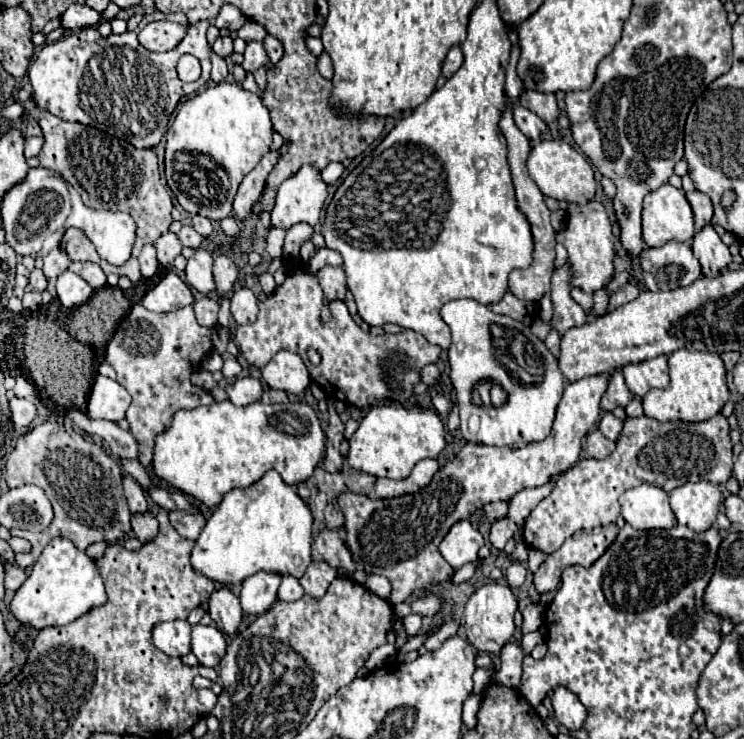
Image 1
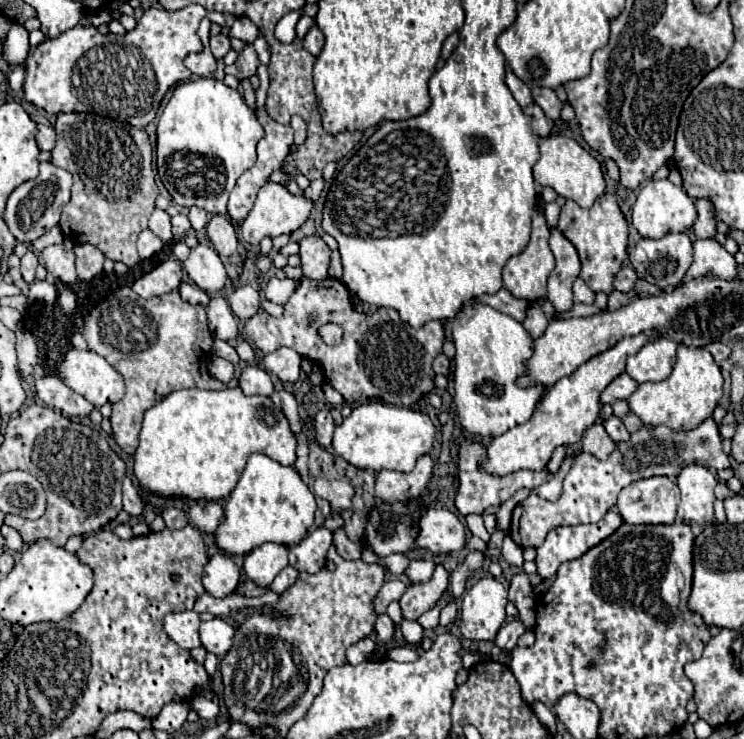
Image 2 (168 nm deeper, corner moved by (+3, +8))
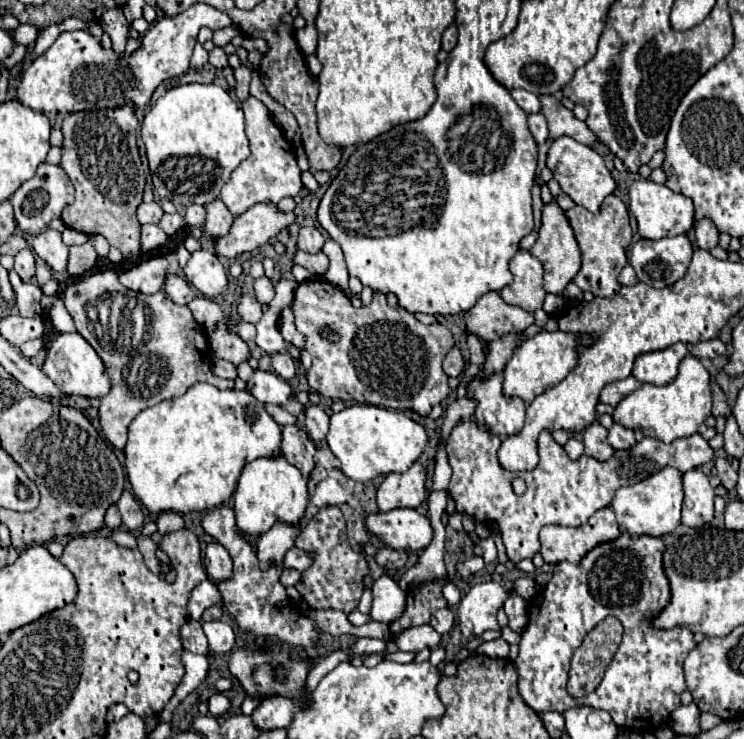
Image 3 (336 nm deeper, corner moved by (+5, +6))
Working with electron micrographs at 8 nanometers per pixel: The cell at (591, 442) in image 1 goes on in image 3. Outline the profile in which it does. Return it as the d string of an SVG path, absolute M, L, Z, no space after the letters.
M599 422L585 428L583 444L585 456L591 456L595 460L609 460L613 456L613 448L607 444L607 428L603 428Z

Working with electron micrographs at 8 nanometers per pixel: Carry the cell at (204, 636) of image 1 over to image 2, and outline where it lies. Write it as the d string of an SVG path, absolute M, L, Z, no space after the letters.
M213 618L211 622L201 622L199 626L199 638L201 644L207 652L213 652L215 656L223 656L233 642L235 630L223 620L223 618Z

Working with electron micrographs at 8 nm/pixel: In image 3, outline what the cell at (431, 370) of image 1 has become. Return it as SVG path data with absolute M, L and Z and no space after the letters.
M453 348L447 356L445 356L445 362L443 362L443 370L447 376L459 376L463 372L463 366L465 366L465 358L461 354L459 348Z

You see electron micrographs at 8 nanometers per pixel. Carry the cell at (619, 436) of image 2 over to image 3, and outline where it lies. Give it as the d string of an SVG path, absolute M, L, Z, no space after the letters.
M613 424L611 430L609 430L609 444L613 446L613 450L629 450L633 448L633 444L637 442L635 440L635 432L629 430L629 428L623 428L619 424Z

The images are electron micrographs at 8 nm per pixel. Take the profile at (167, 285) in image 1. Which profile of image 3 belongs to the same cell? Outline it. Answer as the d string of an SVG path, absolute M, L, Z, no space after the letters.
M149 258L141 264L125 270L119 274L119 282L133 292L155 294L163 288L167 274L167 260L165 258Z

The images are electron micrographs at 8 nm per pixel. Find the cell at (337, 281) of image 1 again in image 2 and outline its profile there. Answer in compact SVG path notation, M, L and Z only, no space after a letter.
M307 236L299 242L301 246L301 266L303 276L313 280L325 280L329 278L329 262L331 262L331 250L319 236Z

